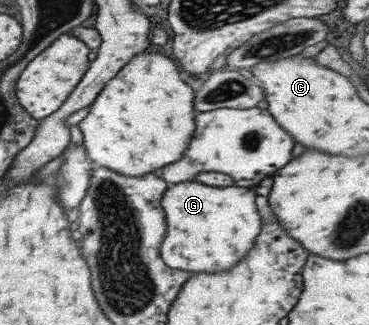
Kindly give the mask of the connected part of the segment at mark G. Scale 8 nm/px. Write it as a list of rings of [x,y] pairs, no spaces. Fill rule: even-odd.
[[[180,183],[164,189],[160,206],[164,210],[166,224],[160,259],[170,269],[192,273],[228,271],[246,257],[260,231],[260,215],[254,207],[254,189],[216,189],[200,183]]]

